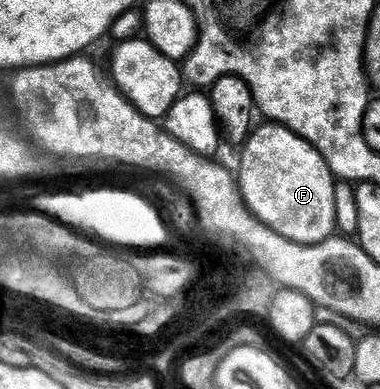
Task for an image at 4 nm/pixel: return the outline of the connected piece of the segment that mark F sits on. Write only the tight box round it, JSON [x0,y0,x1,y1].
[236,121,338,246]

